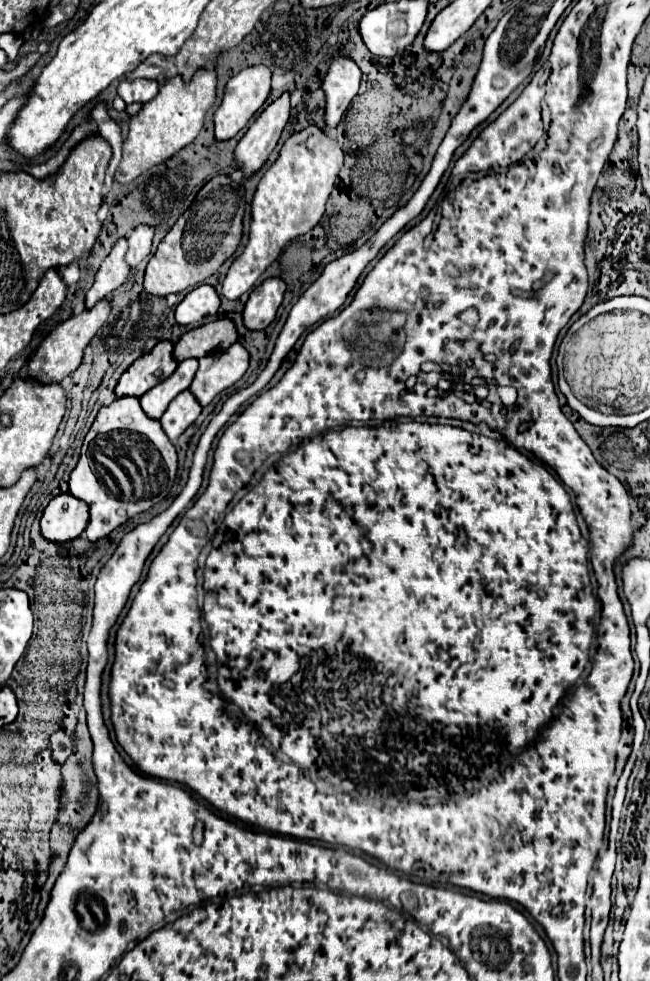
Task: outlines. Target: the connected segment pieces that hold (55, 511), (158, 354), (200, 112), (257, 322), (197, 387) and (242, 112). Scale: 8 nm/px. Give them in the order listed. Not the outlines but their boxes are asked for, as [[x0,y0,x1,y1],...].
[[41,493,89,543],[115,341,177,397],[115,67,217,183],[243,277,287,331],[191,343,249,407],[215,65,271,141]]

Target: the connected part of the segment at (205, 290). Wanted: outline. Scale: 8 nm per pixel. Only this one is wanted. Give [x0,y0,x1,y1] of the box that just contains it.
[175,285,219,325]

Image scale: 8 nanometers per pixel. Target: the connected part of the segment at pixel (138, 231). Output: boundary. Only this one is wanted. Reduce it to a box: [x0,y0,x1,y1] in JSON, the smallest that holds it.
[125,225,155,267]

